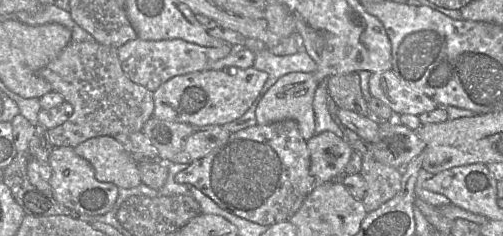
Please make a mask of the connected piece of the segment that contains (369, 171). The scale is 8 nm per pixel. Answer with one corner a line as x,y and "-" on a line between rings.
349,128
342,129
343,140
362,157
360,175
367,185
362,203
367,213
378,209
394,198
401,187
401,170
376,161
370,151
370,143
362,140

